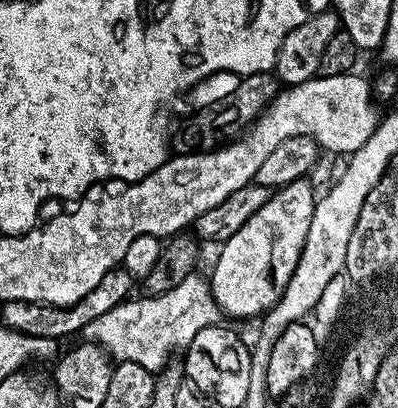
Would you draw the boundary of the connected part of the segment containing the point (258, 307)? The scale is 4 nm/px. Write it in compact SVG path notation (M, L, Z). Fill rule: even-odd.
M309 180L293 181L282 186L281 189L271 192L268 203L236 231L227 241L221 242L218 258L214 261L214 270L208 273L210 291L216 304L226 317L258 317L274 308L280 299L284 287L288 287L288 279L292 279L292 271L296 271L296 263L302 254L304 243L308 239L308 227L312 227L314 202L316 192L309 185Z

